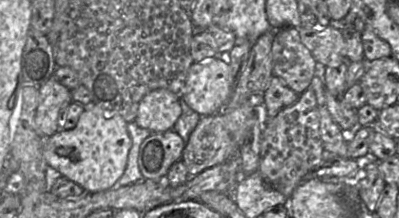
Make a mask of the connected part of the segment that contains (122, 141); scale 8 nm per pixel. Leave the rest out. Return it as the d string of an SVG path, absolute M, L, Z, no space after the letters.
M93 102L83 106L85 109L73 129L59 130L43 140L43 157L51 168L79 184L85 191L108 190L123 175L127 166L132 146L128 122L119 114L106 112Z

